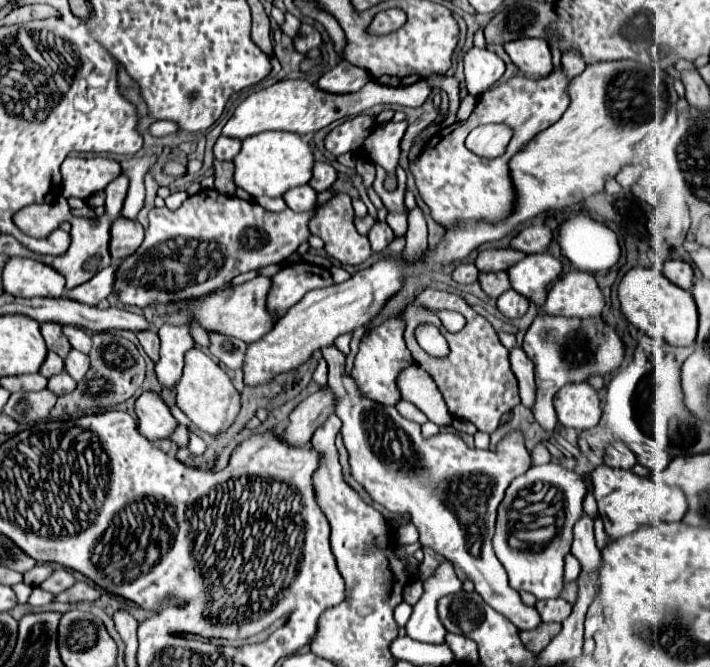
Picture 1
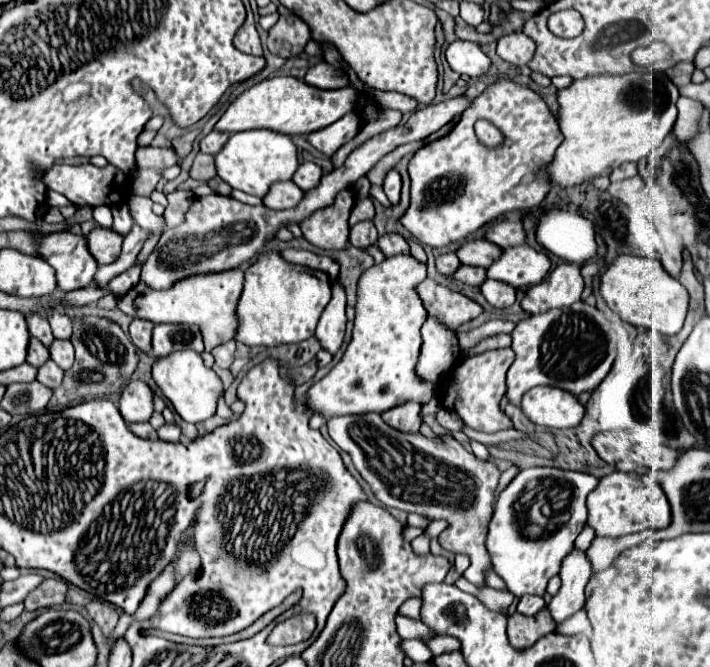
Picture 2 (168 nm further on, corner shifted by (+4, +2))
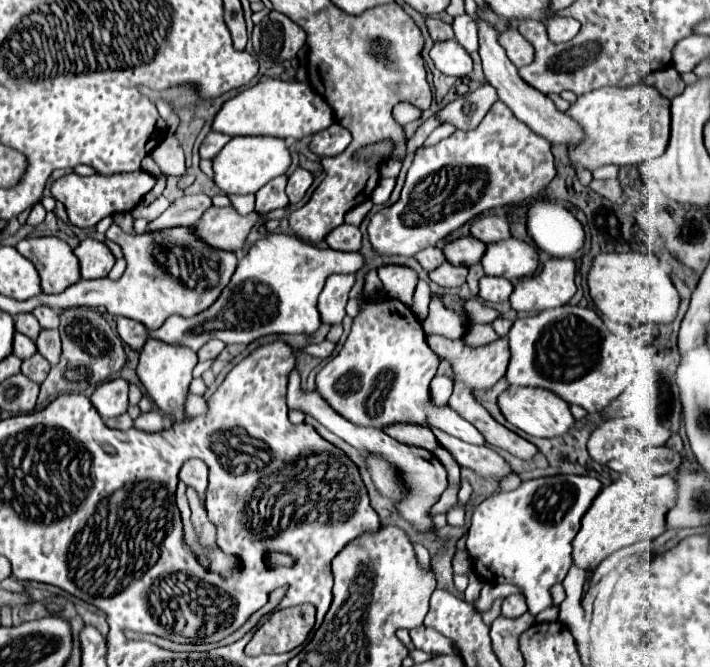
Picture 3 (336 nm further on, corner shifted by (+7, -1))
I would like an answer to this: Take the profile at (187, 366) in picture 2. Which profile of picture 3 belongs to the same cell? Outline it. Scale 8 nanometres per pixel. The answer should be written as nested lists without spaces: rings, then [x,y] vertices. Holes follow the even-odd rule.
[[[148,336],[144,348],[140,350],[140,362],[136,372],[148,396],[154,400],[158,408],[174,416],[184,416],[184,398],[188,394],[188,386],[192,382],[192,368],[196,366],[196,362],[198,362],[198,356],[190,348],[176,348],[160,340],[152,340]]]

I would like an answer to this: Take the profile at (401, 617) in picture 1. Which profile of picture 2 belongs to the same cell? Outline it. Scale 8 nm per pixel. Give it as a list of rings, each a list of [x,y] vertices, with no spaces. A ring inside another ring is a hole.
[[[397,615],[395,621],[397,621],[397,633],[403,639],[417,639],[421,633],[425,633],[423,621],[415,621],[415,619],[409,619],[405,615]]]

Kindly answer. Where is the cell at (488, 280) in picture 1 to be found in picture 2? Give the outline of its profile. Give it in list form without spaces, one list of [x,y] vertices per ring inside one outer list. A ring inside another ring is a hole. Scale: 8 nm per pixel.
[[[461,265],[455,275],[455,279],[459,279],[461,283],[467,283],[471,287],[481,287],[483,281],[487,279],[487,269],[483,267],[467,267],[467,265]]]

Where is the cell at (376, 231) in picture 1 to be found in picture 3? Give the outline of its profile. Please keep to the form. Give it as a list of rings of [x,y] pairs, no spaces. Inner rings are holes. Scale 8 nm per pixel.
[[[342,224],[340,228],[332,230],[328,236],[326,236],[326,242],[332,250],[342,250],[342,252],[358,252],[360,250],[360,240],[362,240],[362,234],[356,226],[350,226],[350,224]]]

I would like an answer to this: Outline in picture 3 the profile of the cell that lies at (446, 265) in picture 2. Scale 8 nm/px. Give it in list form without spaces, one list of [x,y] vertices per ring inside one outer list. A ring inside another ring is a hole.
[[[436,246],[420,250],[414,258],[420,262],[420,266],[422,266],[424,270],[434,270],[434,268],[438,268],[442,262],[446,262],[446,258],[444,258],[442,250],[440,250],[440,248],[436,248]]]

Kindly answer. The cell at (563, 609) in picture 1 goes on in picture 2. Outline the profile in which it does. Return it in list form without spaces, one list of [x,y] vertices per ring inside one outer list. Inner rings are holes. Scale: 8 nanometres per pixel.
[[[523,595],[517,603],[517,611],[521,615],[535,615],[535,613],[539,613],[539,609],[545,609],[545,607],[547,607],[547,603],[539,595]]]

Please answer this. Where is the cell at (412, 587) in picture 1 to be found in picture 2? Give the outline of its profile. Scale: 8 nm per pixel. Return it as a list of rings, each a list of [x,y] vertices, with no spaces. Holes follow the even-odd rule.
[[[419,597],[407,599],[407,601],[399,607],[399,613],[401,613],[401,615],[413,617],[413,619],[419,619],[419,611],[421,611],[421,599],[419,599]]]

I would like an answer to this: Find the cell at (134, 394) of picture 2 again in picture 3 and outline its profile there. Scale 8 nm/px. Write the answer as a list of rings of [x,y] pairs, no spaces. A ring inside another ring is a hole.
[[[122,378],[104,382],[96,386],[96,390],[90,394],[90,400],[102,418],[120,416],[128,408],[128,382]]]

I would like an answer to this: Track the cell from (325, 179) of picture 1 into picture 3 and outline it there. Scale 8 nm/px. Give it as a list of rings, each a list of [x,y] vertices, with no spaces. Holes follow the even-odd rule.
[[[296,168],[290,176],[288,176],[288,186],[286,186],[286,192],[288,192],[288,200],[290,200],[290,206],[294,206],[296,202],[302,200],[302,196],[306,194],[306,190],[310,188],[312,184],[312,174],[304,168]]]

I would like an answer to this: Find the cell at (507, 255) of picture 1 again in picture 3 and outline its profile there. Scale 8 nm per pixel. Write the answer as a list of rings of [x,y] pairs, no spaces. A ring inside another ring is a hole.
[[[464,236],[458,240],[446,242],[444,256],[454,266],[472,266],[480,262],[480,258],[484,256],[484,250],[486,250],[484,242],[476,240],[474,236]]]

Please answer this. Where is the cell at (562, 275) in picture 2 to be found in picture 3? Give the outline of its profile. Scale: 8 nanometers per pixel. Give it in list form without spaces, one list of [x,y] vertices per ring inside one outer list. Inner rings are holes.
[[[550,258],[534,276],[516,282],[510,304],[518,312],[542,312],[568,304],[576,294],[576,266],[570,258]]]

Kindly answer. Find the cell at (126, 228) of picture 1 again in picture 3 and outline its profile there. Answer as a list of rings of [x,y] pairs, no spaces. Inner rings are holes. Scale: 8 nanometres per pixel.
[[[86,238],[78,244],[74,254],[80,260],[80,276],[84,280],[104,278],[114,266],[114,256],[108,250],[104,242],[98,242],[94,238]]]

